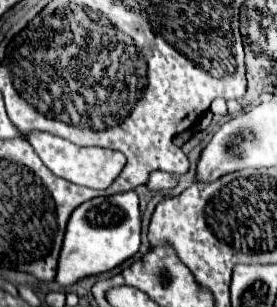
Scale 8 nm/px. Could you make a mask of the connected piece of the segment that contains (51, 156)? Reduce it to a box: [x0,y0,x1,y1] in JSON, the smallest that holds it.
[28,131,126,189]

